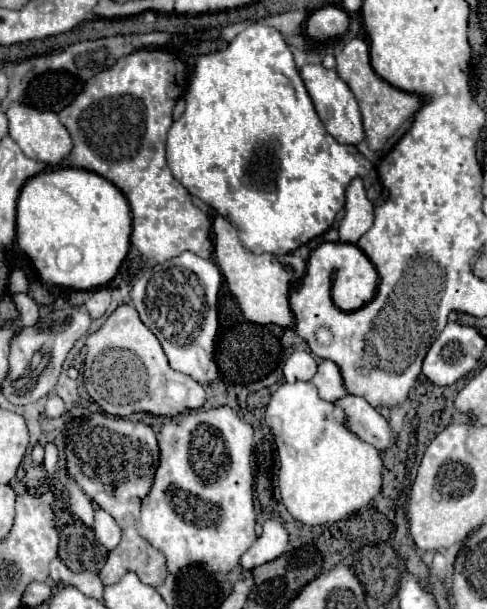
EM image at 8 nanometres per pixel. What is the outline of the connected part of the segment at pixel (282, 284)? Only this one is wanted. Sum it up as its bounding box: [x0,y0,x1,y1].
[212,216,306,328]

